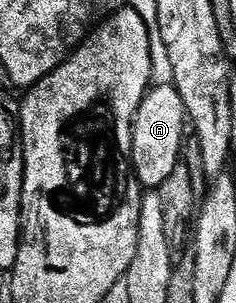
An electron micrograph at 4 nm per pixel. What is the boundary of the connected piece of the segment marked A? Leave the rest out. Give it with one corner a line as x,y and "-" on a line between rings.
171,83
149,87
132,123
132,165
141,189
158,190
162,182
174,174
174,170
182,163
185,139
186,113
182,94
178,94
176,85

